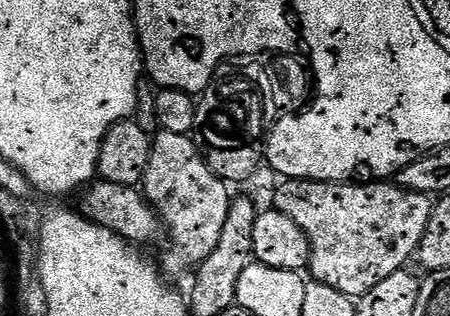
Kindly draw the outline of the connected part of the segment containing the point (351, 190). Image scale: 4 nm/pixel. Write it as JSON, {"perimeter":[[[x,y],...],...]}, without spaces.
{"perimeter":[[[285,179],[273,193],[272,208],[295,219],[309,240],[310,274],[312,280],[322,281],[343,295],[360,299],[393,272],[404,270],[409,256],[416,254],[433,214],[434,202],[428,193],[413,193],[396,183],[330,183],[328,181],[298,181]]]}

